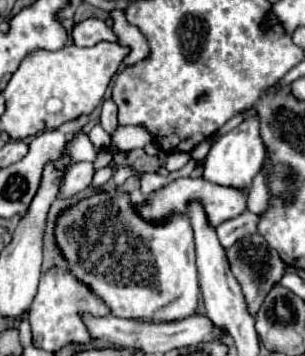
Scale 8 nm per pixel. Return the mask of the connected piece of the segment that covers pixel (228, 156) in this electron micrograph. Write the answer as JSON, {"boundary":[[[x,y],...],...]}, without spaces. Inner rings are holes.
{"boundary":[[[258,115],[246,117],[242,125],[238,125],[226,135],[220,135],[216,143],[212,143],[212,149],[204,161],[204,177],[218,185],[248,189],[252,185],[254,175],[260,171],[264,157],[266,157],[266,145],[262,143],[262,135],[260,135],[260,117]]]}

